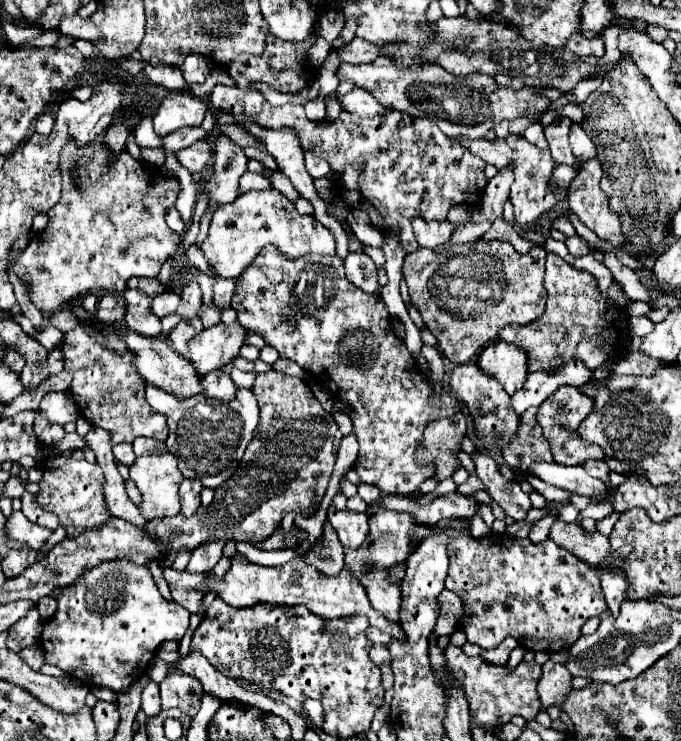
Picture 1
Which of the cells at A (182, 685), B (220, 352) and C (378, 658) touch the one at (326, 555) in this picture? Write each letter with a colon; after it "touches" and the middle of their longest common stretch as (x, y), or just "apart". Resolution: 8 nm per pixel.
A: apart
B: apart
C: apart

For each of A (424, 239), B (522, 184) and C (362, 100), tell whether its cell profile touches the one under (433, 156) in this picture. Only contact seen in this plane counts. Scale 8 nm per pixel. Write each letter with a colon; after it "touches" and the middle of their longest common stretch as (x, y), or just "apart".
A: touches (423, 219)
B: touches (469, 150)
C: touches (364, 117)

